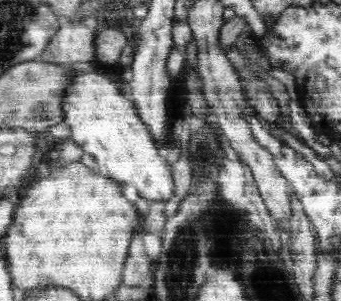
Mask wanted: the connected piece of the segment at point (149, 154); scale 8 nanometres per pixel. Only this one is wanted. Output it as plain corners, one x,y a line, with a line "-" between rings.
93,64
75,80
64,106
64,123
70,126
70,139
83,152
91,154
98,170
115,181
119,188
134,186
141,198
149,202
167,202
175,196
175,180
172,166
159,155
160,145
155,140
150,126
135,107
134,102
124,98
120,89
111,81
93,70

